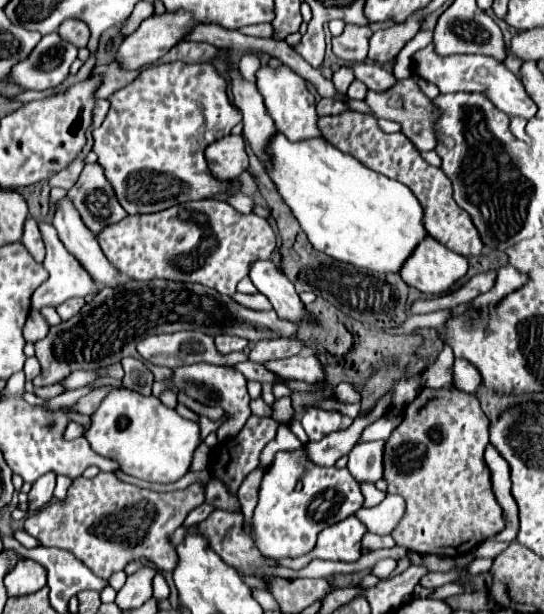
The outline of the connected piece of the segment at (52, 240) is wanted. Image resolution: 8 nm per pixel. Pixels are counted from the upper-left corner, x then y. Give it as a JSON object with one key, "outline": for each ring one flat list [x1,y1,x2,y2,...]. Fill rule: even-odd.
{"outline":[[39,223,39,229,41,229,41,235,43,235,43,241,45,241,45,247,47,247,47,255,45,255,45,271,49,273,49,279,43,281,37,289,35,289,35,295,31,295,31,309,35,311,41,311,43,307,59,307,61,303,65,303,67,299,73,299,73,297,87,297,87,295,95,295,97,293,97,285,95,281,87,275,87,271,81,267,81,263,71,255,67,253,67,249,63,247,63,243,59,241,57,237,57,231,51,223]]}

